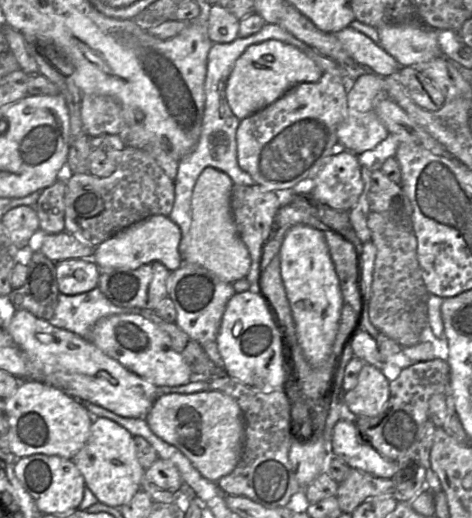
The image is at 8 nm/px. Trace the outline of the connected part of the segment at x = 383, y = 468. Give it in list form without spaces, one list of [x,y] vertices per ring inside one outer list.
[[[339,420],[332,433],[332,455],[343,460],[349,468],[378,478],[392,479],[397,463],[381,456],[374,448],[363,445],[356,436],[354,423]]]

